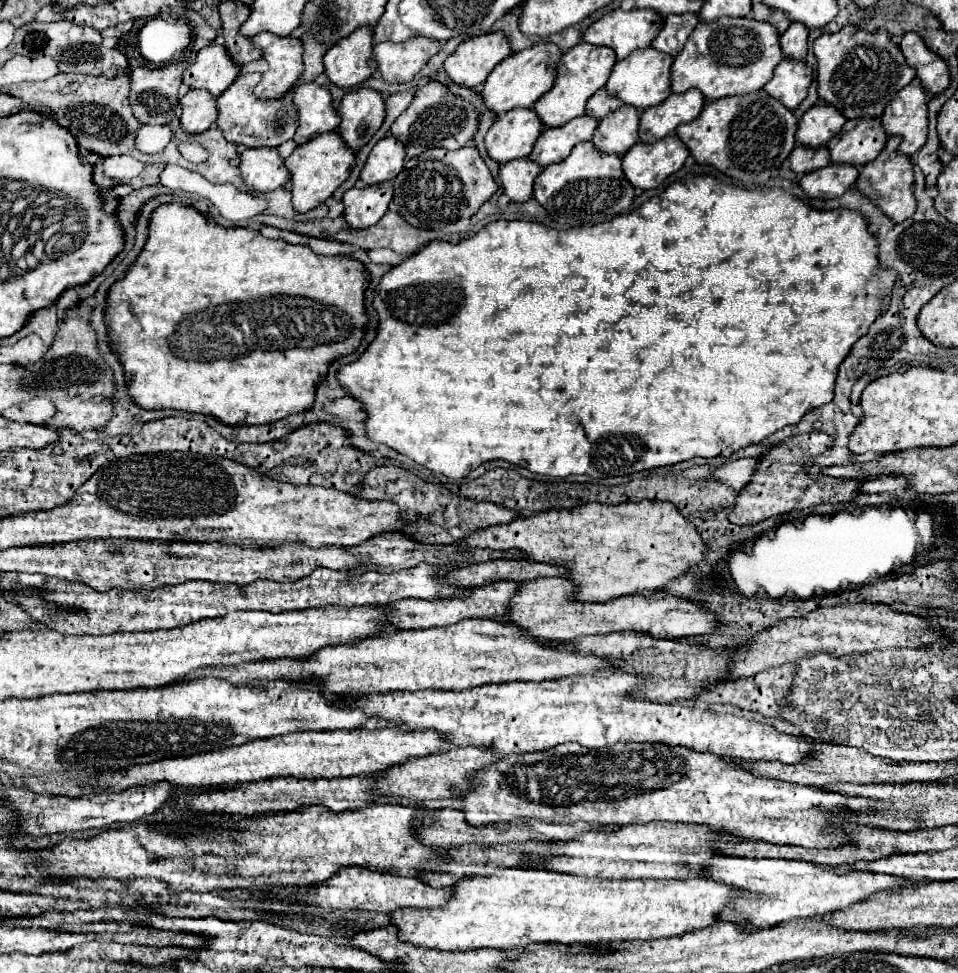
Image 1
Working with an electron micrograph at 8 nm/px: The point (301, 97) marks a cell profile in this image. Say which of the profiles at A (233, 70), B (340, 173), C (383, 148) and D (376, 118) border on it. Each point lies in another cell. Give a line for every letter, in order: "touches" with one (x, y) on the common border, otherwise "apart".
A: apart
B: touches (316, 136)
C: apart
D: touches (340, 119)

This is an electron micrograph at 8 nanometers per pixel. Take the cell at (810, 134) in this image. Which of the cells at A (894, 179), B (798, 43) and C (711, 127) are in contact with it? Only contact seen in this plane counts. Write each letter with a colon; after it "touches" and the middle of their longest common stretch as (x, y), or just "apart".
A: apart
B: apart
C: touches (796, 129)

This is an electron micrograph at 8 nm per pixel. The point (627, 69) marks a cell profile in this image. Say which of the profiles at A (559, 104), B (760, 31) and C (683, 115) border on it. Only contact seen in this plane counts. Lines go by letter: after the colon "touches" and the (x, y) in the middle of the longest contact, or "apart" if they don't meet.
A: touches (610, 73)
B: touches (670, 75)
C: touches (657, 103)

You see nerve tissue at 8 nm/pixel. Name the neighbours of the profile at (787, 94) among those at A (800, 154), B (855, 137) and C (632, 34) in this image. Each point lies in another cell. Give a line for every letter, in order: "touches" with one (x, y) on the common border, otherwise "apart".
A: apart
B: apart
C: apart

